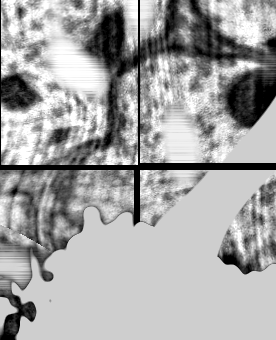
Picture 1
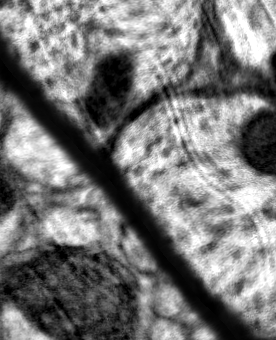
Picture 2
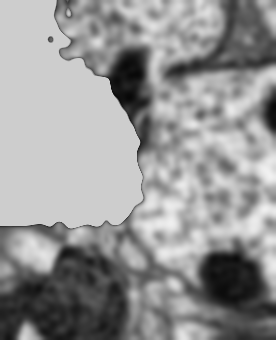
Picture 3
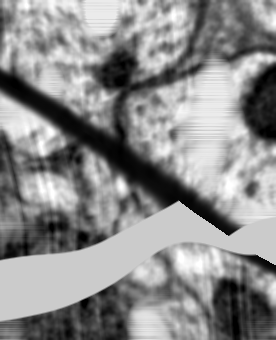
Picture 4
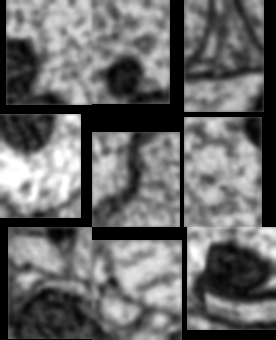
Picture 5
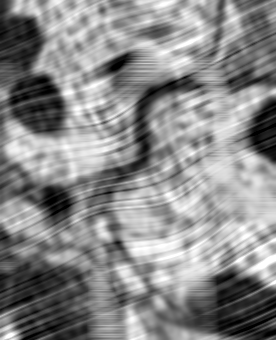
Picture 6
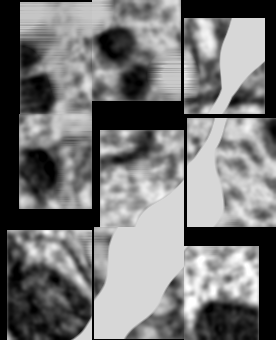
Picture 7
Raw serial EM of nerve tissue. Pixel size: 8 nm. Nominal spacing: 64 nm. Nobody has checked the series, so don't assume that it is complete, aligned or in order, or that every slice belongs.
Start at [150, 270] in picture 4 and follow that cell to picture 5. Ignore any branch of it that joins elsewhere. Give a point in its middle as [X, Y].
[113, 307]

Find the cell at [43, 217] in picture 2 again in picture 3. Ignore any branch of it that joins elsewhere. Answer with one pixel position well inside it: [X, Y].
[30, 248]

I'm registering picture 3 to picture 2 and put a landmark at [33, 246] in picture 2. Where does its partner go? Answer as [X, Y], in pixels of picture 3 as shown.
[12, 274]

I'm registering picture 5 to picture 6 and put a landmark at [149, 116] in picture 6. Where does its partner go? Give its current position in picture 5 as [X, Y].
[144, 149]

